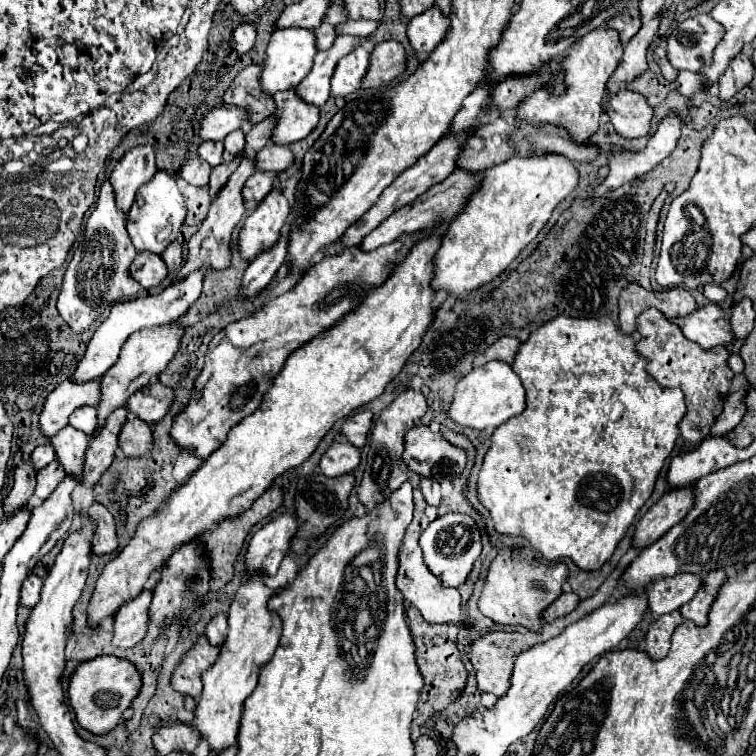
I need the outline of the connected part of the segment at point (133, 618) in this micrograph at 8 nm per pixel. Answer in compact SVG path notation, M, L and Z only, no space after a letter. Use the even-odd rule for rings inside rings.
M143 591L135 599L119 607L119 611L115 613L115 629L111 641L115 647L135 647L145 637L149 623L149 605L151 591Z

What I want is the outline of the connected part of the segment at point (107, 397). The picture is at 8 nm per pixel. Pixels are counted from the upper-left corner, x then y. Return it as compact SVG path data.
M177 319L177 321L165 323L165 325L141 329L125 341L119 361L103 375L103 381L101 381L101 403L97 407L97 411L99 411L99 415L97 415L99 425L97 427L101 427L105 423L105 417L111 411L125 405L131 393L135 393L137 389L143 389L145 385L151 385L151 379L159 377L165 371L165 367L171 363L171 359L177 355L177 351L181 347L181 339L185 335L185 329L187 327Z

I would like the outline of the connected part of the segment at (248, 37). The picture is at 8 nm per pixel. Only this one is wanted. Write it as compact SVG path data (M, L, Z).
M251 23L239 25L239 27L233 31L233 39L235 39L235 43L237 43L237 53L239 53L239 55L249 53L249 51L255 47L255 37L257 37L257 33L255 33L255 27L253 27Z

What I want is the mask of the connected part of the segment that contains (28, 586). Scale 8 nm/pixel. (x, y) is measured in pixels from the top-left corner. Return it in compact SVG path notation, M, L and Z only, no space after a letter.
M29 575L21 587L21 605L27 609L33 609L33 605L37 605L37 601L41 599L41 585L43 581L37 575Z

